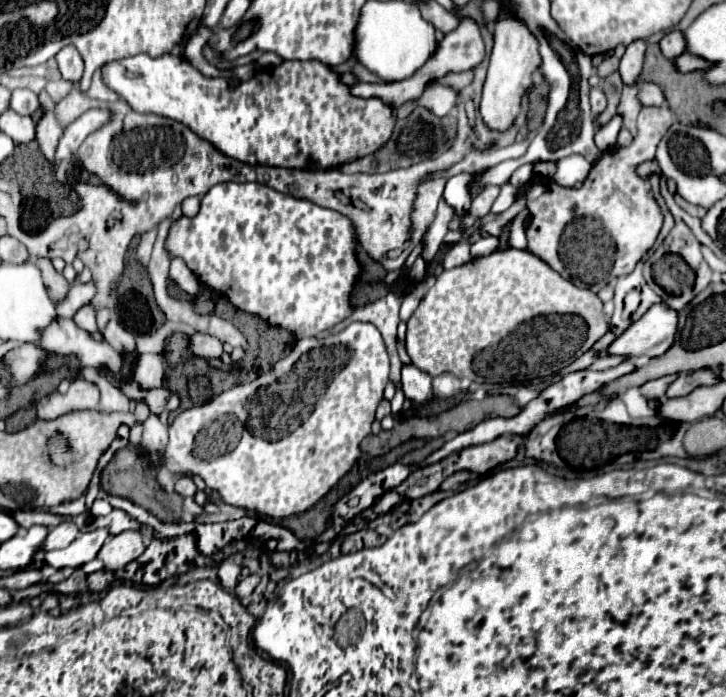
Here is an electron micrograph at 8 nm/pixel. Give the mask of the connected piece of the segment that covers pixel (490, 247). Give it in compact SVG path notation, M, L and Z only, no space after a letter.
M485 236L481 240L477 240L475 244L471 244L471 256L473 258L481 258L487 254L493 254L497 250L497 238L493 236Z

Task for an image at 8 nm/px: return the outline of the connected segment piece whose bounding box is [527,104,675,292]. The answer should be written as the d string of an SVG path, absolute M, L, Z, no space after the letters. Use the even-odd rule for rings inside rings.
M667 104L659 108L643 108L637 118L639 134L633 138L633 142L625 148L613 148L609 152L603 152L603 156L593 164L581 188L561 188L557 182L545 178L533 180L527 188L527 208L531 214L531 222L527 228L529 252L539 256L543 262L547 262L555 272L559 272L575 286L591 292L597 292L597 286L607 284L607 278L615 266L615 258L619 252L625 254L625 274L629 274L635 268L635 264L643 258L643 254L655 244L659 230L663 226L661 208L653 198L647 180L637 174L637 166L655 158L657 144L661 142L661 138L673 122L675 112Z

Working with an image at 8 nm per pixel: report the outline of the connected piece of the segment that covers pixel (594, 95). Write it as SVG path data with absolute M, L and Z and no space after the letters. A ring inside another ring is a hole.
M593 88L591 90L591 110L593 110L593 114L603 112L605 106L607 106L607 98L605 98L603 90L601 88Z

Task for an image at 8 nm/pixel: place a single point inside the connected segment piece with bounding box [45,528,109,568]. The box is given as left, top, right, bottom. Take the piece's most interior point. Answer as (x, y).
(84, 548)

